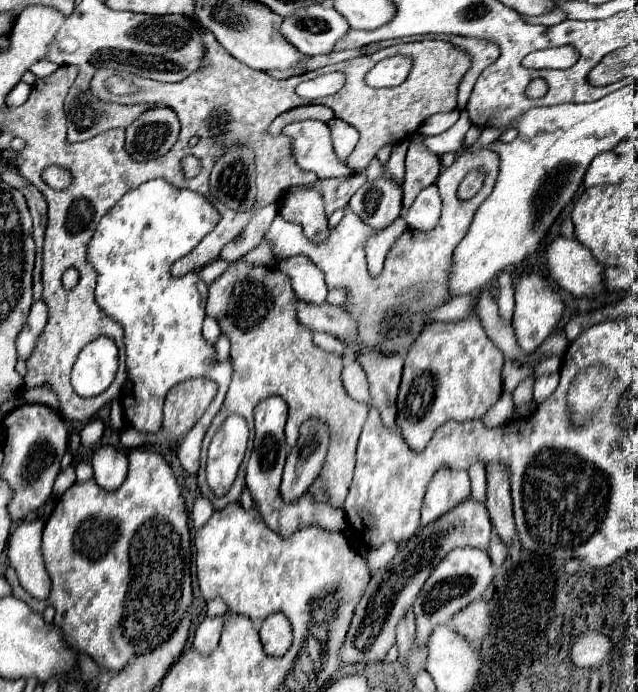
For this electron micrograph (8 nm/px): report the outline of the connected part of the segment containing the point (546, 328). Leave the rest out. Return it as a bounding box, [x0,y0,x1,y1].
[513,272,565,354]

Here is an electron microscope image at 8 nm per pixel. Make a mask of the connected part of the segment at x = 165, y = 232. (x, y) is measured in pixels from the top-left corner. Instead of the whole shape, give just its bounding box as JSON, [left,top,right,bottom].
[89,180,231,474]

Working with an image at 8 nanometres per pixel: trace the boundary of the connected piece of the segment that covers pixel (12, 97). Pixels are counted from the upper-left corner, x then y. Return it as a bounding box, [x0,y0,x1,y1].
[6,82,31,107]

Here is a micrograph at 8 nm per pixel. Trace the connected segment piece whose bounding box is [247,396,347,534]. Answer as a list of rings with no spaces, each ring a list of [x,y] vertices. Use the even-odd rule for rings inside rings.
[[[279,396],[265,398],[263,402],[259,402],[259,406],[255,406],[255,440],[253,440],[253,452],[247,464],[247,488],[251,490],[253,500],[259,504],[263,520],[279,534],[291,534],[293,530],[305,524],[321,524],[327,530],[345,528],[347,522],[345,522],[343,508],[318,504],[309,494],[305,494],[296,502],[283,502],[279,486],[281,486],[283,464],[287,458],[287,446],[283,446],[285,444],[285,434],[283,434],[285,420],[287,420],[287,404]]]

